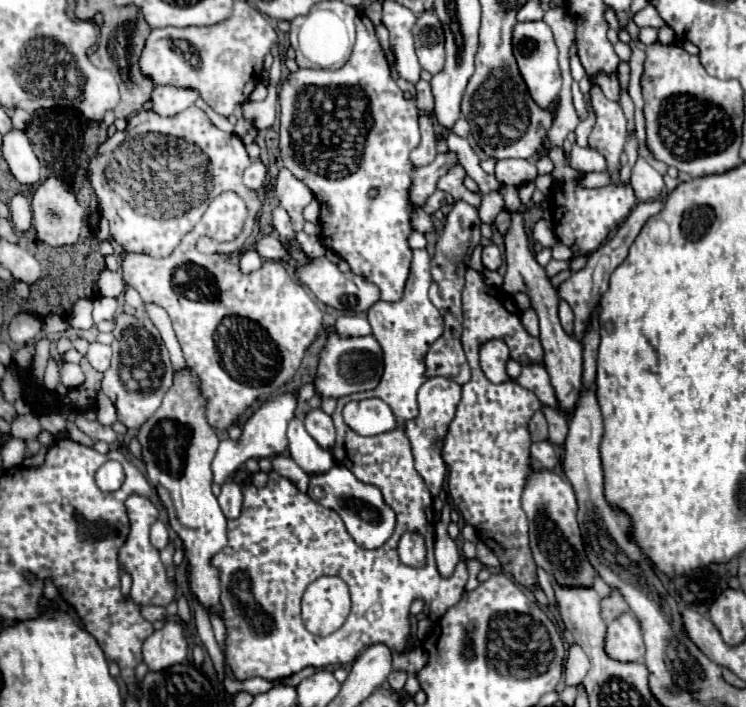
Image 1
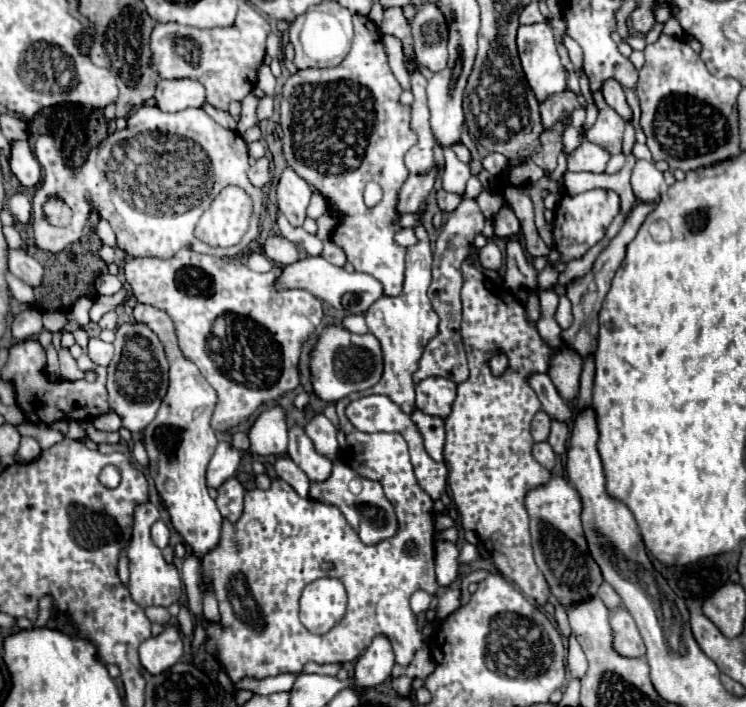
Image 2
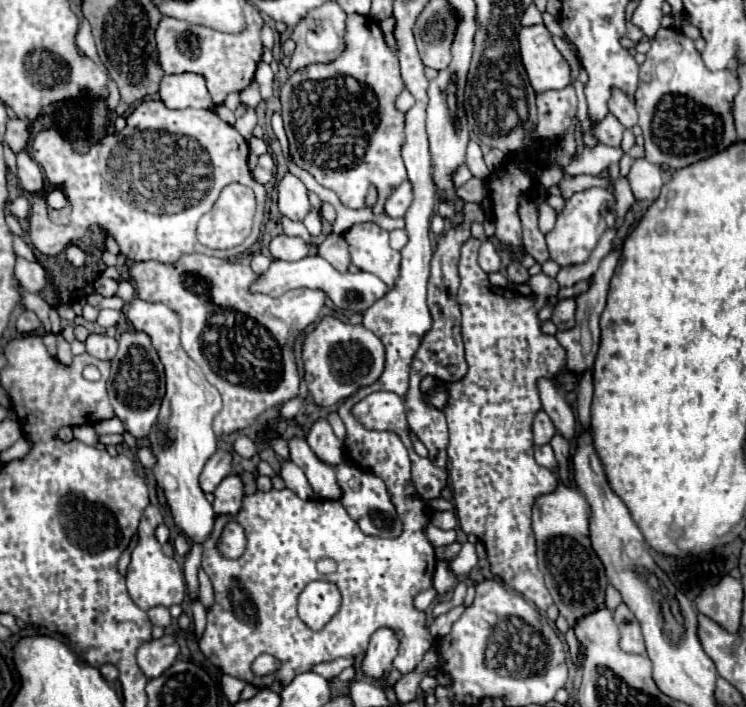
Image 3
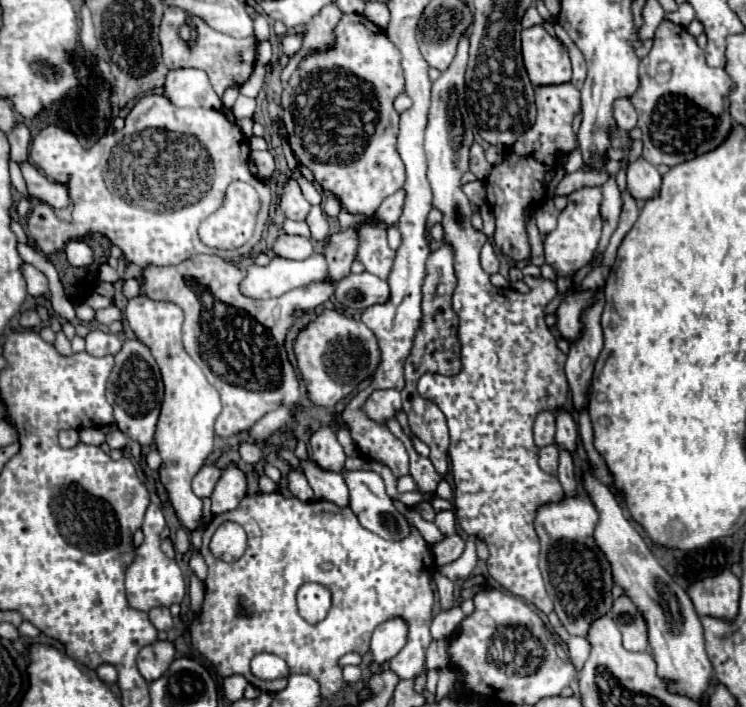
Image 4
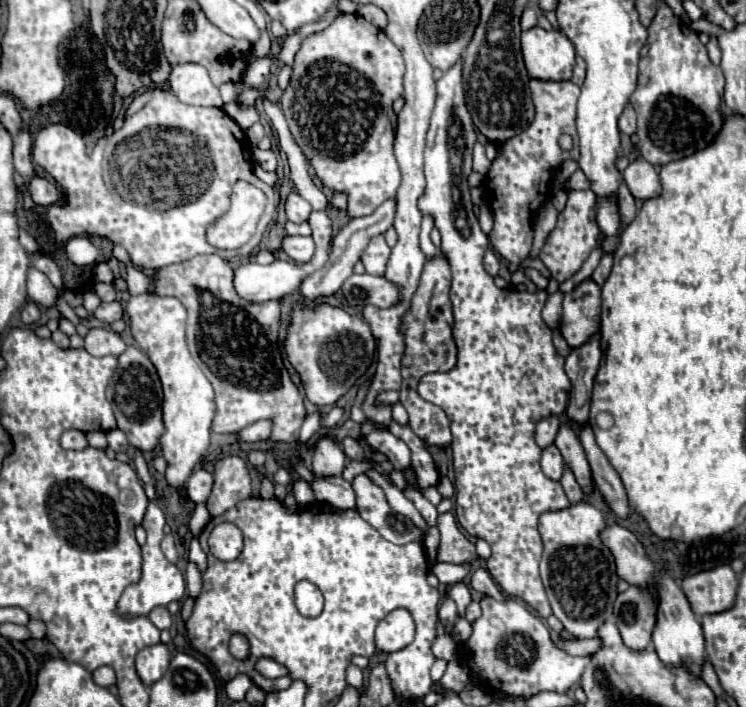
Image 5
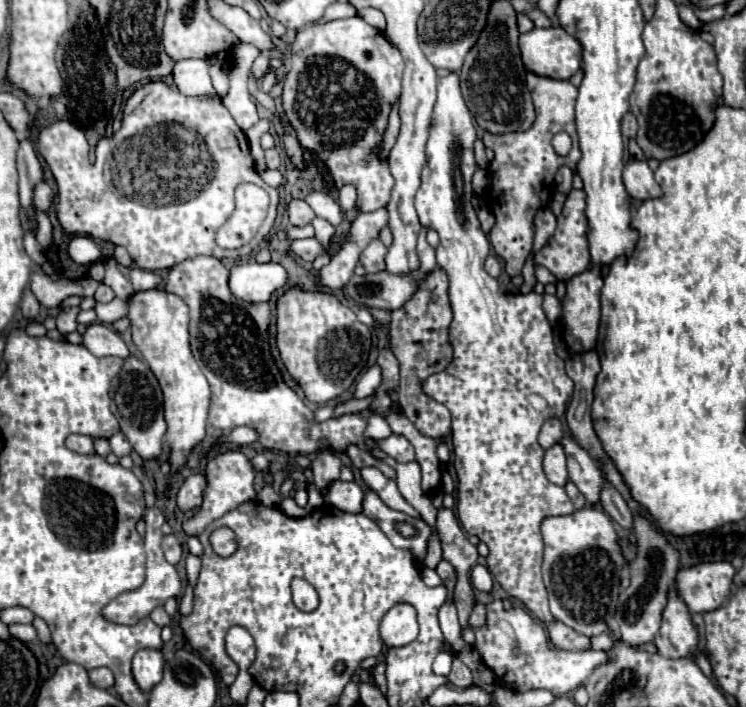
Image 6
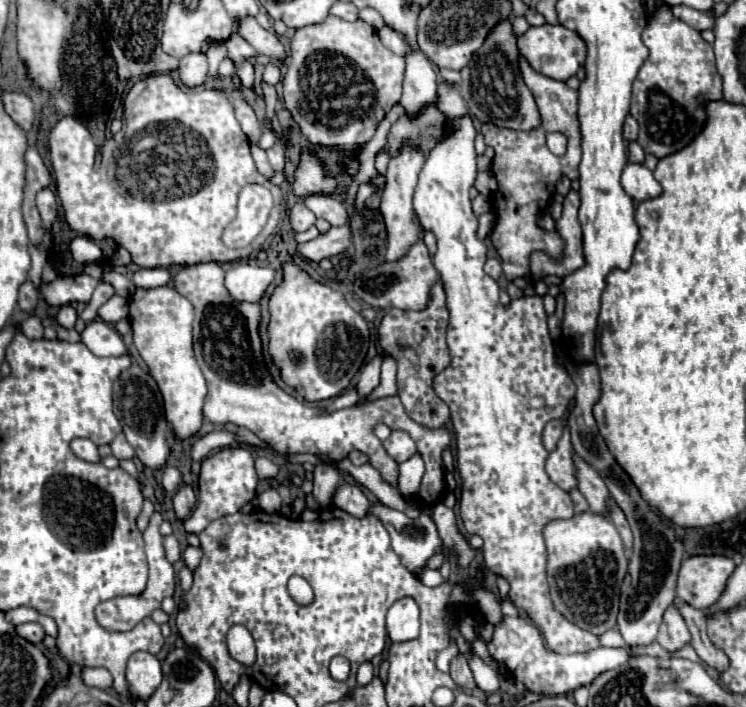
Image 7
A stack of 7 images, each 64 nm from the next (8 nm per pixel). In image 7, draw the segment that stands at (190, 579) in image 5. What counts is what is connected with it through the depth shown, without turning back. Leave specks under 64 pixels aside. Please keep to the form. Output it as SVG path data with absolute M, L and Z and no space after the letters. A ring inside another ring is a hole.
M188 546L188 548L184 550L184 562L188 564L188 568L190 568L190 570L194 570L194 568L198 566L198 560L200 560L200 556L202 556L202 550L200 550L200 548Z

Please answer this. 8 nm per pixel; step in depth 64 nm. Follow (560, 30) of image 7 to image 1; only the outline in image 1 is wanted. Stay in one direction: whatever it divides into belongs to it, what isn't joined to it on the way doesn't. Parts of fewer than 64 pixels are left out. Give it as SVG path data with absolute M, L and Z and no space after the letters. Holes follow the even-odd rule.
M518 22L514 28L514 56L518 60L518 68L522 72L522 78L526 80L530 96L534 96L534 102L540 108L548 108L548 104L558 98L558 92L562 88L562 76L558 66L558 48L552 38L552 30L546 26L546 22Z

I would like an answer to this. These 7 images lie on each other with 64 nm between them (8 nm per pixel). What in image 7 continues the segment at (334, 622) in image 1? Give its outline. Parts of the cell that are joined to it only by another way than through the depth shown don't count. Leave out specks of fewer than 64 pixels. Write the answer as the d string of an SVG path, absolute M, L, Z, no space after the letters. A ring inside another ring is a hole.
M292 576L292 578L288 580L288 592L290 592L290 596L292 596L298 604L302 604L302 606L306 606L306 604L310 604L310 602L314 600L312 588L310 588L310 584L308 584L302 576Z

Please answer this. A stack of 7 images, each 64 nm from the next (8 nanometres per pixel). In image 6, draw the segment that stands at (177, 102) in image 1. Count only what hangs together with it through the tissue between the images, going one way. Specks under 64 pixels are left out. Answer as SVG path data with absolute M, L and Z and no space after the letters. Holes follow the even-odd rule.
M200 58L178 60L174 66L174 82L178 90L186 96L216 96L216 90L210 82L208 62Z

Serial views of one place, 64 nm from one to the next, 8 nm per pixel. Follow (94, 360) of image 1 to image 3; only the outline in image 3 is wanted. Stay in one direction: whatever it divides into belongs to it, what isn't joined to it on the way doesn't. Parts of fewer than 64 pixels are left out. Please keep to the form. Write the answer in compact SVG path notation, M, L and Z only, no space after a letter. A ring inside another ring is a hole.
M90 334L84 344L86 344L86 352L100 360L112 360L118 350L116 338L110 338L106 334Z

